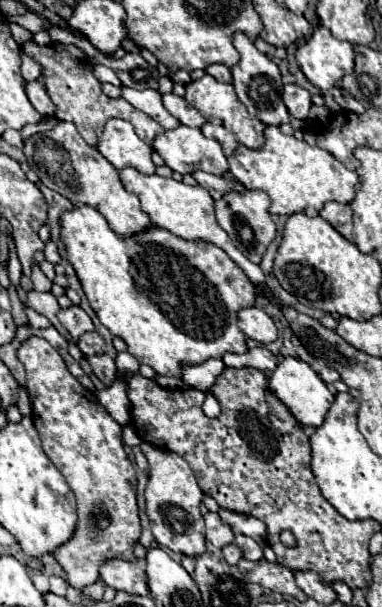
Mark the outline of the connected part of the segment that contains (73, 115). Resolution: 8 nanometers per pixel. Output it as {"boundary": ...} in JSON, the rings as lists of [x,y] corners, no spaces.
{"boundary":[[[28,41],[22,49],[34,61],[38,61],[42,65],[40,81],[46,85],[46,91],[48,91],[50,99],[54,101],[54,105],[56,105],[54,117],[62,119],[62,121],[72,121],[78,127],[80,135],[84,137],[84,141],[88,145],[96,145],[98,143],[98,139],[102,135],[102,129],[104,129],[104,123],[108,119],[112,119],[112,117],[120,117],[120,119],[130,121],[134,125],[138,137],[144,139],[148,145],[154,143],[156,135],[164,133],[164,129],[154,119],[150,119],[142,111],[134,109],[124,97],[110,99],[110,97],[106,97],[102,93],[100,81],[92,73],[92,63],[88,61],[88,57],[78,47],[74,47],[74,45],[60,45],[60,43],[50,43],[50,45],[40,47],[34,41]]]}

